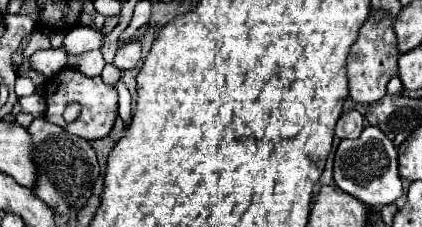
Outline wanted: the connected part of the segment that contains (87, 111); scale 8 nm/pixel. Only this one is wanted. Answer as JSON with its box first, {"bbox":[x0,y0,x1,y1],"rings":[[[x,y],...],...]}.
{"bbox":[45,66,117,140],"rings":[[[68,66],[63,68],[61,72],[55,78],[57,82],[53,82],[53,92],[46,93],[47,112],[45,112],[45,118],[51,120],[53,124],[65,128],[65,120],[63,120],[63,110],[69,102],[79,102],[83,106],[83,112],[79,116],[77,122],[71,122],[67,124],[67,130],[71,134],[77,134],[85,140],[97,140],[97,138],[105,138],[115,120],[117,120],[117,90],[113,86],[107,86],[101,76],[95,76],[95,78],[87,78],[85,74],[73,70]]]}

